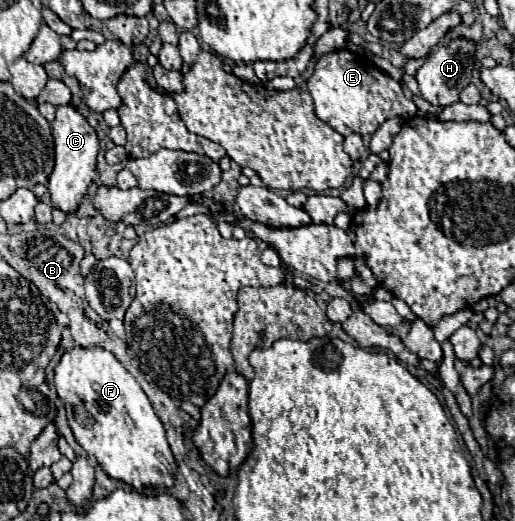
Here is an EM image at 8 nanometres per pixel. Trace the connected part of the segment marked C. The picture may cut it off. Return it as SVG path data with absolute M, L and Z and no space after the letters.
M70 104L56 108L56 118L52 122L52 136L54 136L54 172L48 182L48 190L52 196L52 204L64 212L74 212L82 202L88 186L94 182L96 174L96 156L100 150L96 130L88 124L88 120Z

